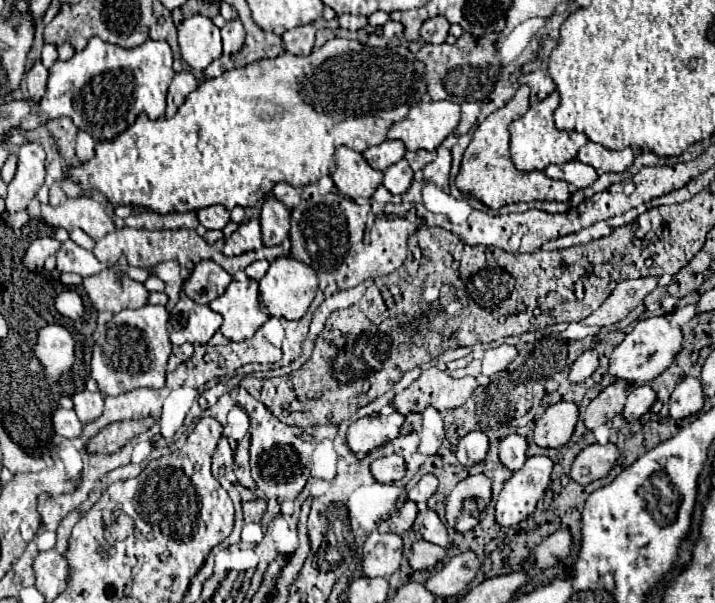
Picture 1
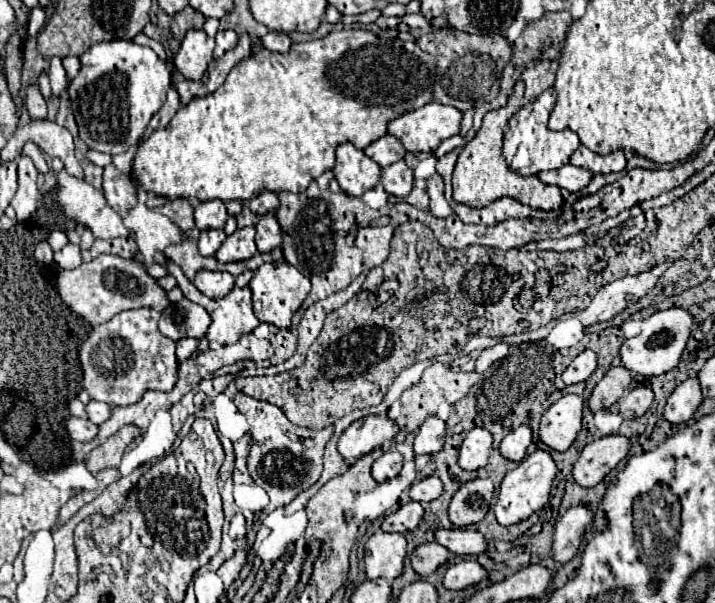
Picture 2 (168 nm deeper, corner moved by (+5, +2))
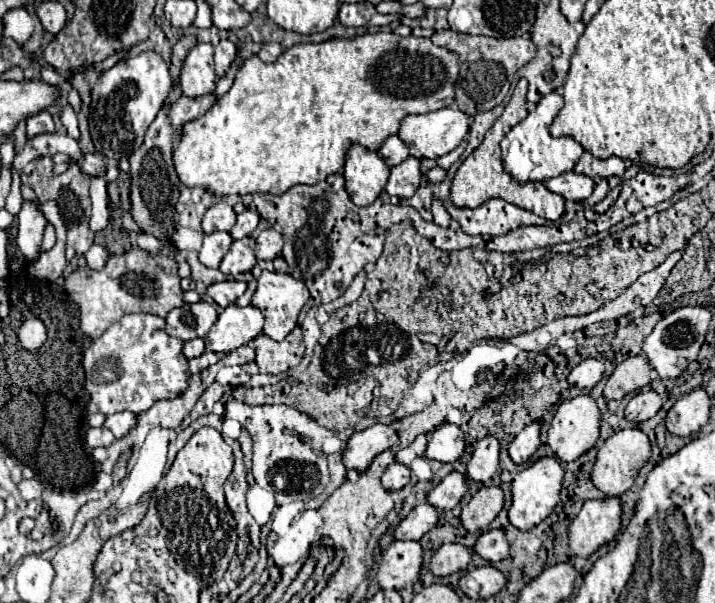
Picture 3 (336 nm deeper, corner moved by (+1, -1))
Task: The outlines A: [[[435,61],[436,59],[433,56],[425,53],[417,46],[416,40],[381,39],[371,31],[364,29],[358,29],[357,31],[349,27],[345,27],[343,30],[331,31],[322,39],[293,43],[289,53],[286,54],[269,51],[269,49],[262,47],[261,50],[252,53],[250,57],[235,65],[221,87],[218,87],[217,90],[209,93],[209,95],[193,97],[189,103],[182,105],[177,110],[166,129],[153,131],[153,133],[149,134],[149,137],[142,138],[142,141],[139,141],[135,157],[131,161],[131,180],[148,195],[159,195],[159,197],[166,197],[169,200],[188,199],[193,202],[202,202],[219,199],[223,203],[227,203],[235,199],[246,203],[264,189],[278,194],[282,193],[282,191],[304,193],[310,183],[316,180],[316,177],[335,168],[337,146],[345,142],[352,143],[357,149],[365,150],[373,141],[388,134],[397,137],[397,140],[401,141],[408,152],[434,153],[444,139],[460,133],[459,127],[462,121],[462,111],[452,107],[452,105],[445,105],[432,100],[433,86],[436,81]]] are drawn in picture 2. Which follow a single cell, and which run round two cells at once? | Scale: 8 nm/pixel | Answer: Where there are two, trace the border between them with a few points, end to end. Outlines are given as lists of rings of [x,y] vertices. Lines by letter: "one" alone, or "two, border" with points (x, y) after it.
A: two, border (431, 100), (393, 118), (387, 124), (387, 133)

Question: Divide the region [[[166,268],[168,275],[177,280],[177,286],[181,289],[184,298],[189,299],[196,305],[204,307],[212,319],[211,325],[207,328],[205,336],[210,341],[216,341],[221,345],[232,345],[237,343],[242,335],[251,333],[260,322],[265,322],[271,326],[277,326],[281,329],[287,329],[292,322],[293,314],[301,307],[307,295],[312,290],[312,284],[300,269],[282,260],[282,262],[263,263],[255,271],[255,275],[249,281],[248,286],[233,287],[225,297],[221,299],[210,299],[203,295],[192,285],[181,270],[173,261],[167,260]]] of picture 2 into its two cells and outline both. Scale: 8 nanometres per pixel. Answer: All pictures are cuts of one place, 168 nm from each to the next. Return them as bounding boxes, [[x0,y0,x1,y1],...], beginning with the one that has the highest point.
[[166,260,260,345],[248,260,312,329]]

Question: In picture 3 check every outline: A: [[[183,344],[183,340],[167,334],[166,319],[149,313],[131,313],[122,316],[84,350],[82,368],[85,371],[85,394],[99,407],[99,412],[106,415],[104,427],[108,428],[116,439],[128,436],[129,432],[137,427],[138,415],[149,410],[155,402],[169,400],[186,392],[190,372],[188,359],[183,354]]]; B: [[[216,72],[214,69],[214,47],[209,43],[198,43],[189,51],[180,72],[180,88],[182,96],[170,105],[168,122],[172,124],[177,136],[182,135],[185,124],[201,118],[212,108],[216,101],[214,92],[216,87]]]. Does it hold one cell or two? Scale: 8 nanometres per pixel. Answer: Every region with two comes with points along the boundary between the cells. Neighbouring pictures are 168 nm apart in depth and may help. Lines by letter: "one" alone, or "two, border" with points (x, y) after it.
A: two, border (106, 415), (124, 410), (131, 411), (137, 415)
B: two, border (213, 93), (205, 92), (198, 96), (183, 95)

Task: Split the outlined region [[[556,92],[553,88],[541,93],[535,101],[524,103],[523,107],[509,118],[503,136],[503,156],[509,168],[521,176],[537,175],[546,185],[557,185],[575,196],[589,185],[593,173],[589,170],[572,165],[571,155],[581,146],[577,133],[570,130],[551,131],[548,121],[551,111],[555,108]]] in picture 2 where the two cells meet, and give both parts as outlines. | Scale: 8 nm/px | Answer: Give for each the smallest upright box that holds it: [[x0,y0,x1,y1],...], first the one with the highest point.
[[503,88,581,176],[537,162,593,196]]

